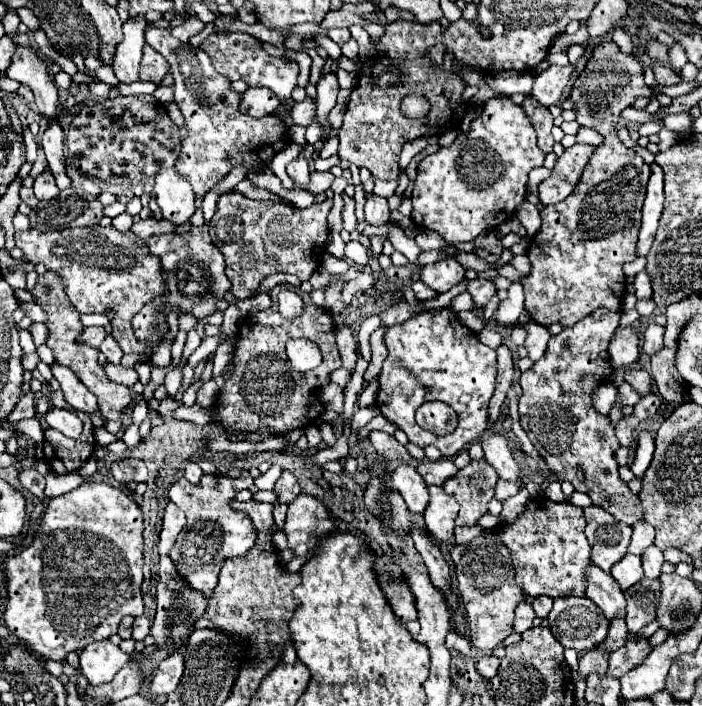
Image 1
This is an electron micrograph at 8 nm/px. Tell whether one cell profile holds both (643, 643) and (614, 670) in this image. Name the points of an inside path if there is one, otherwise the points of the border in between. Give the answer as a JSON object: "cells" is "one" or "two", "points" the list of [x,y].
{"cells":"one","points":[[617,671]]}

